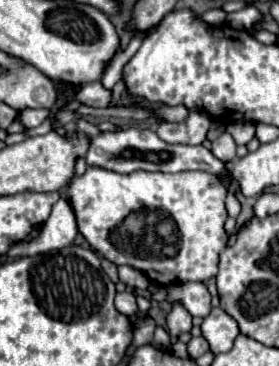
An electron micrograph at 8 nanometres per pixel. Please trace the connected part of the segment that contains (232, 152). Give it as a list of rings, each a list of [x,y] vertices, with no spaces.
[[[224,131],[218,139],[212,141],[210,151],[212,151],[220,161],[228,161],[228,159],[234,159],[234,157],[236,157],[236,143],[234,143],[232,135]]]

